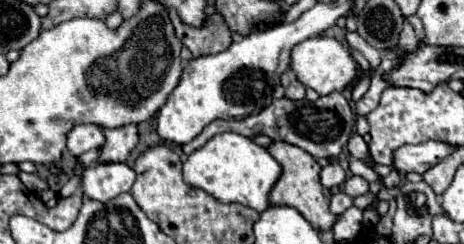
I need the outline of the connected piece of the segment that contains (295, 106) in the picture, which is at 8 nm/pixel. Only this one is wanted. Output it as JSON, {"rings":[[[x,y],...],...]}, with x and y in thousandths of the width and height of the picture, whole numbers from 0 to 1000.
{"rings":[[[716,377],[707,393],[690,393],[681,418],[668,410],[591,410],[582,434],[573,434],[565,459],[543,467],[526,492],[466,492],[457,508],[448,508],[414,582],[405,582],[401,598],[392,598],[397,631],[414,631],[418,615],[435,607],[457,557],[478,549],[478,541],[509,541],[522,557],[582,557],[586,574],[603,574],[603,582],[621,582],[634,590],[651,615],[659,615],[668,639],[677,648],[724,648],[733,631],[733,615],[746,598],[750,557],[763,525],[763,467],[754,451],[750,410],[733,385],[733,377]]]}

